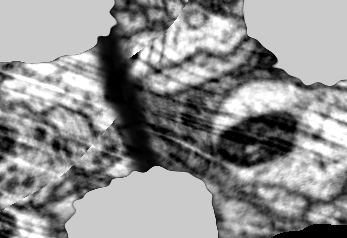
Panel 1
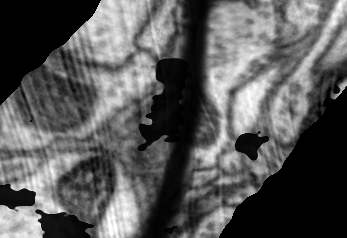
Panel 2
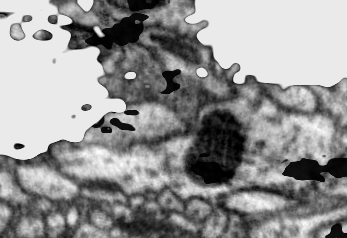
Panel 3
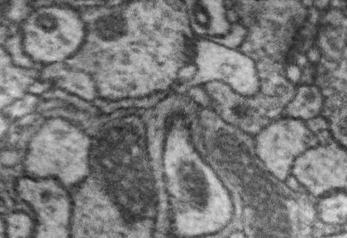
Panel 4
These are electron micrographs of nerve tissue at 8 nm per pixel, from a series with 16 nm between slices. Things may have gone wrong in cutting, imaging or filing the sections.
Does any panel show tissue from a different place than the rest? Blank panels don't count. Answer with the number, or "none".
4

